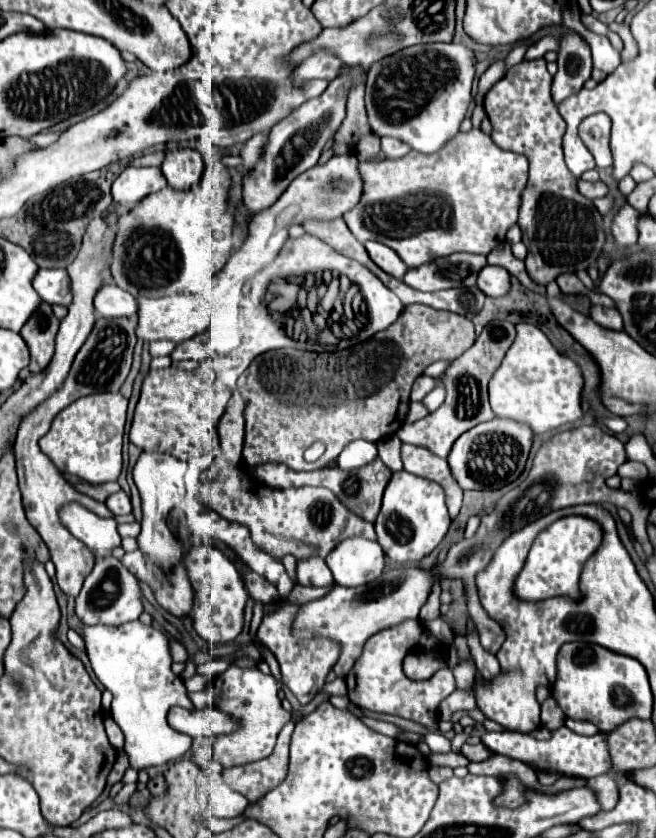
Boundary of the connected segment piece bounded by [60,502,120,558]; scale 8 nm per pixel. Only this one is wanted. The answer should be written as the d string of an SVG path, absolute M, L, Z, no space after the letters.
M78 502L64 506L60 516L70 534L90 546L90 550L96 552L96 558L110 556L110 550L120 546L120 534L114 518L100 518Z

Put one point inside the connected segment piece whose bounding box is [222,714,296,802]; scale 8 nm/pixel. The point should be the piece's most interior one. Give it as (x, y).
(253, 780)

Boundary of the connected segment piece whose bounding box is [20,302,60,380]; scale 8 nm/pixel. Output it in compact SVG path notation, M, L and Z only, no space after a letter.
M40 302L38 310L28 318L26 326L22 326L20 336L28 344L30 350L30 366L22 370L20 378L28 378L30 372L42 372L54 354L54 338L58 332L58 318L54 318L52 306Z

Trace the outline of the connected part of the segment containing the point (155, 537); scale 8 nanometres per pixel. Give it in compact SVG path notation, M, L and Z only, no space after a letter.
M144 452L140 454L136 466L134 466L134 482L138 486L140 498L142 498L142 532L138 534L138 548L142 552L146 552L146 558L150 558L150 566L154 566L154 570L170 570L170 566L174 566L174 562L178 562L178 558L182 558L182 550L186 550L186 546L182 546L182 542L178 542L178 538L174 538L174 534L170 532L170 528L166 526L166 516L168 512L182 502L184 494L186 494L186 486L184 486L184 472L186 472L186 462L180 462L178 458L174 460L174 456L170 454L158 454L158 452Z

